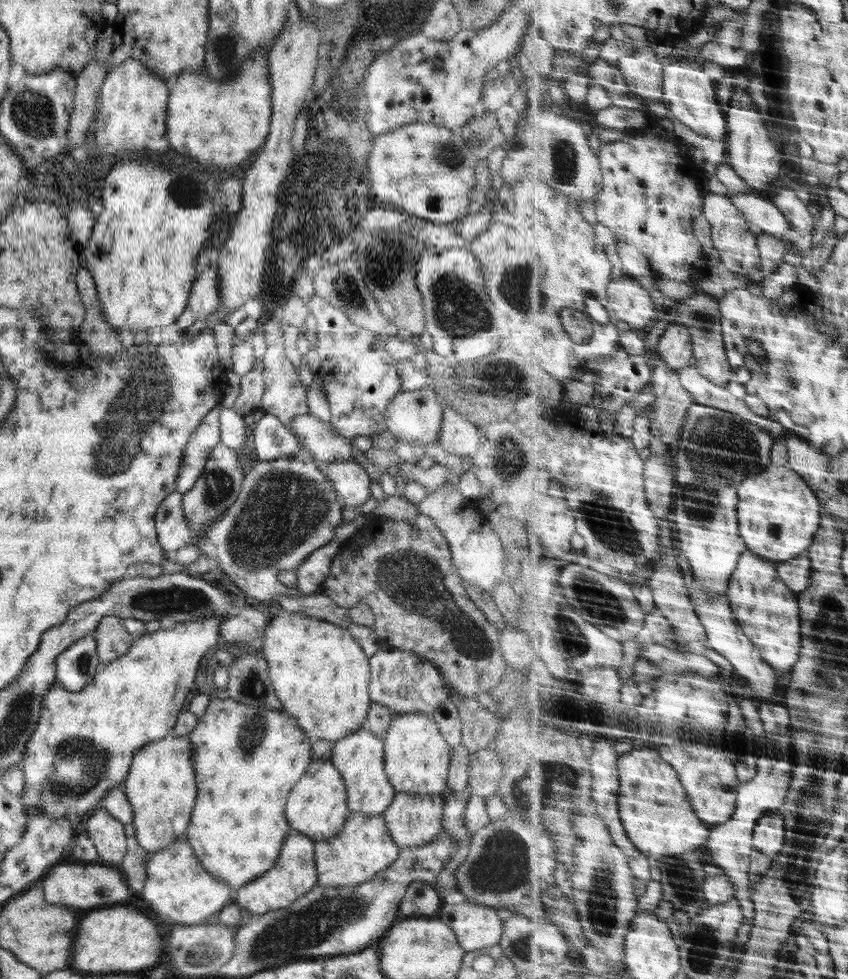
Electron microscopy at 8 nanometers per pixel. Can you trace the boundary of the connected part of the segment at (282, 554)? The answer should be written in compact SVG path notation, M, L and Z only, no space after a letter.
M302 448L298 454L292 457L284 457L276 460L257 461L255 466L245 475L243 486L236 498L236 502L224 510L224 514L202 536L196 536L188 527L182 510L182 493L174 491L158 504L155 512L155 528L158 542L164 553L176 552L178 549L196 543L200 545L202 554L211 559L212 567L218 567L228 574L230 580L245 592L246 596L256 598L260 602L270 604L280 595L297 596L295 587L284 586L278 580L280 571L295 571L296 567L312 554L318 547L328 544L334 537L335 529L343 524L341 503L326 474L323 474L321 466L317 464L313 456Z

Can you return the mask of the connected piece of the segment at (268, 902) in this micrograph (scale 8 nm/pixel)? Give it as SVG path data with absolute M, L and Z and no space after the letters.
M292 830L285 838L276 864L252 882L248 881L244 886L240 886L235 891L235 903L252 914L265 915L270 910L289 907L296 899L304 896L318 880L314 844L315 841L304 833Z

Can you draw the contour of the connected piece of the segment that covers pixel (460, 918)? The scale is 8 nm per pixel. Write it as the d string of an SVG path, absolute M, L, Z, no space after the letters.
M476 903L443 904L438 918L452 928L466 952L498 945L503 934L504 913Z

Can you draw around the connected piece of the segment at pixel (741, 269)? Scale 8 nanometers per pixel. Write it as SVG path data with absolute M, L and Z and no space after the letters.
M711 193L705 200L705 215L712 223L715 246L721 252L726 267L736 274L758 278L763 271L759 235L751 229L751 222L746 219L744 211L734 204L729 194Z

